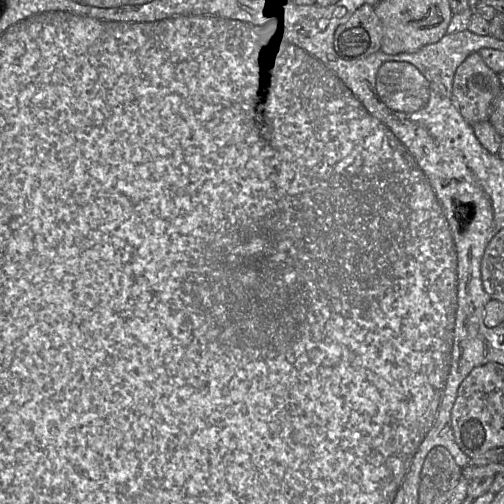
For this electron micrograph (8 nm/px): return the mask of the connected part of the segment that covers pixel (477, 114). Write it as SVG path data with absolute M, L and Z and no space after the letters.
M474 52L455 72L452 100L463 118L473 126L489 119L491 105L502 91L498 74Z

